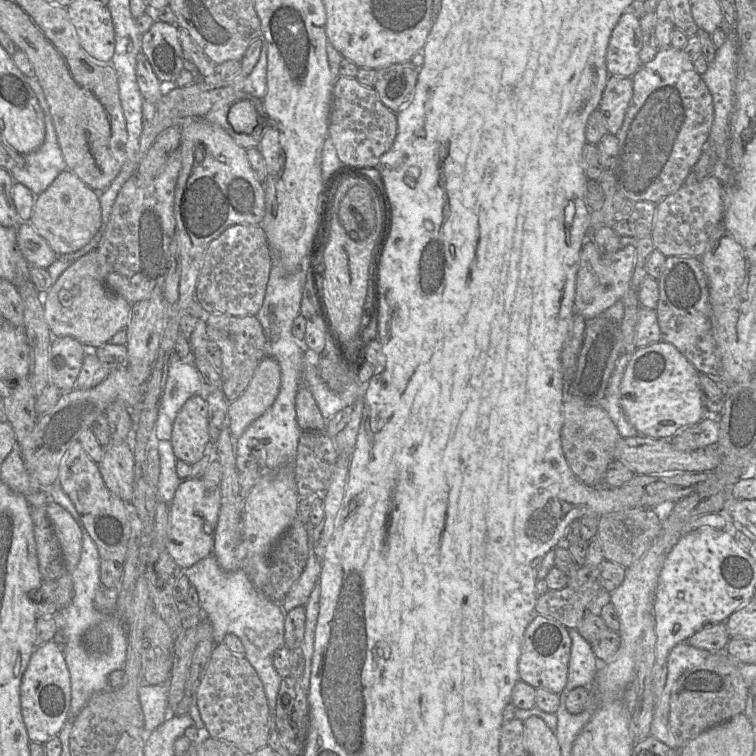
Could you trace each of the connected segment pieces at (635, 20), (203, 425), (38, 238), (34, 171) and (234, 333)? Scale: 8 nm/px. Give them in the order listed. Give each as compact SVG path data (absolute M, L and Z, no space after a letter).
M624 11L614 26L605 55L605 64L610 75L630 77L641 67L641 31L639 18Z
M204 394L194 395L183 404L174 420L170 442L176 459L190 465L210 452L208 405Z
M23 221L18 226L17 246L32 266L47 269L58 257L30 221Z
M36 76L28 78L28 83L33 89L44 114L45 139L37 150L25 155L24 167L12 169L11 175L15 182L22 183L35 196L38 196L67 169L67 166L58 142L44 90Z
M210 314L205 323L208 338L216 343L221 351L222 391L227 401L232 402L246 390L258 365L266 356L262 325L254 315L236 317L228 314Z

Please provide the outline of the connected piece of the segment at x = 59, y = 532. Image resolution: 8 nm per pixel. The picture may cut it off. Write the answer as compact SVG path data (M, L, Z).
M50 502L47 516L58 539L66 572L77 566L82 550L82 532L72 515L61 505Z

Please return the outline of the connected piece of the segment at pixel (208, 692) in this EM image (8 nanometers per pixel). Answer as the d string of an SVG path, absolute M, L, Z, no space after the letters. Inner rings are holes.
M223 642L213 648L195 699L210 737L231 742L247 755L267 746L269 707L262 682L247 659L231 652Z

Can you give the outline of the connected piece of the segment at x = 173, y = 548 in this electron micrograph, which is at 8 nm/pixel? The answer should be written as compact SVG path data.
M187 478L178 486L169 506L166 549L175 563L188 568L213 554L214 531L221 507L221 492L207 489L202 479Z

